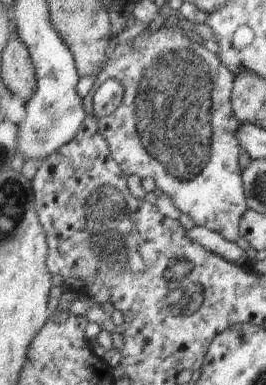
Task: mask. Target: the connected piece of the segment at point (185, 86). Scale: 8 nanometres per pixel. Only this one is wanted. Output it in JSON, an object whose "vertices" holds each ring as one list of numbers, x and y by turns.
{"vertices":[[178,26,143,31,137,37,110,48,106,62,95,77,93,89,83,98,87,116,93,114,93,94,105,83,107,77,117,79,123,86,121,104,110,115,95,118,97,129,109,146,111,157,127,176,137,175,140,179,151,177,181,213,187,213,197,226,218,233,229,242,236,243,239,221,248,210,239,153,241,147,235,133,239,121,230,104,234,86,234,75,227,69,220,56,205,46,191,41]]}

